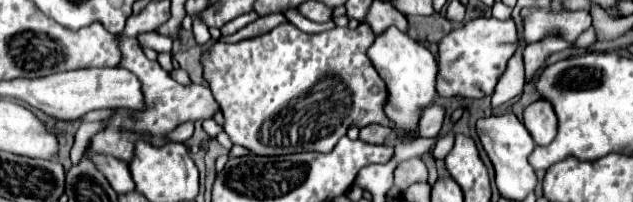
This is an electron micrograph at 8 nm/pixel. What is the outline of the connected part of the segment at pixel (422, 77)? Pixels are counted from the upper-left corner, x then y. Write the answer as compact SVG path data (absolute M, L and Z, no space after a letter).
M391 27L375 37L373 45L367 51L369 61L375 65L379 77L385 81L389 91L387 101L387 117L397 123L397 129L415 131L419 115L423 113L423 107L431 105L437 91L435 91L435 79L437 79L437 63L435 57L417 41L413 41L407 33L399 31L397 27Z

